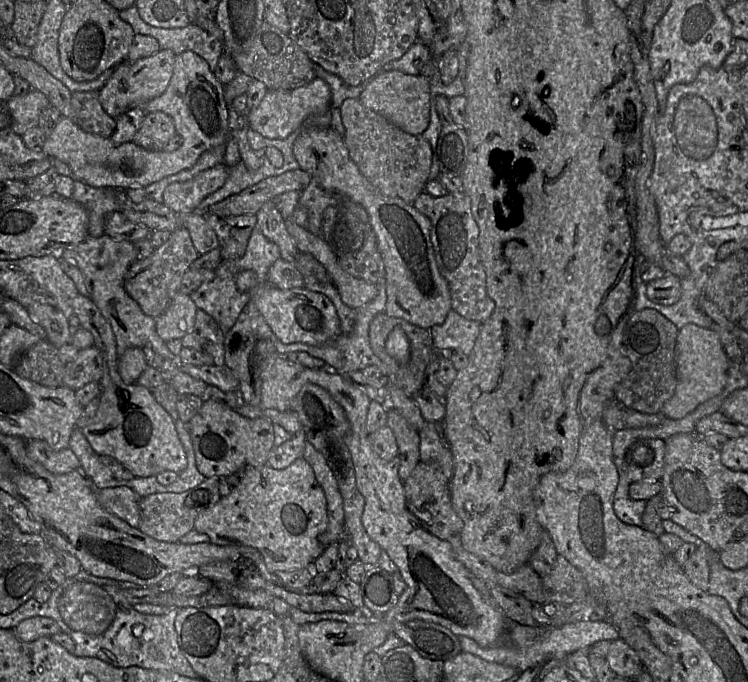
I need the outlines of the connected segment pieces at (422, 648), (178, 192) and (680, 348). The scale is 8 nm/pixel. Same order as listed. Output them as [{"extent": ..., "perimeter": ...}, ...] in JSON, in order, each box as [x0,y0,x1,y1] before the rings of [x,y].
[{"extent":[393,620,461,661],"perimeter":[[[424,620],[400,623],[393,633],[422,657],[446,661],[461,653],[458,636],[439,624]]]},{"extent":[162,163,228,213],"perimeter":[[[220,163],[189,180],[169,184],[163,192],[162,204],[176,213],[198,211],[200,203],[223,186],[228,177],[228,168]]]},{"extent":[660,324,730,420],"perimeter":[[[687,324],[679,330],[676,338],[675,364],[677,378],[675,392],[664,403],[660,412],[669,419],[678,420],[723,391],[727,383],[730,361],[715,331],[695,324]]]}]

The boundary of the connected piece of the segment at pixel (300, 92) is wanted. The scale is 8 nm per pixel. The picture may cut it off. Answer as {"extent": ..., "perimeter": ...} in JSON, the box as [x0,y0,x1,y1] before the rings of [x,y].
{"extent":[245,77,331,139],"perimeter":[[[315,77],[309,83],[290,90],[268,90],[255,108],[245,112],[247,124],[262,136],[273,139],[284,139],[299,129],[303,121],[315,114],[330,109],[331,90],[322,79]]]}

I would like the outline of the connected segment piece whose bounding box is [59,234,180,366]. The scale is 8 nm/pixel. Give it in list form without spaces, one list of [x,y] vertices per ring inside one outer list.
[[[106,234],[98,238],[88,236],[83,242],[66,248],[59,254],[60,258],[72,262],[82,272],[89,297],[112,328],[118,357],[129,348],[150,346],[164,359],[166,365],[176,366],[176,364],[180,364],[178,358],[157,334],[155,319],[143,313],[138,303],[124,288],[125,275],[135,261],[135,256],[134,243],[125,240],[117,241]]]

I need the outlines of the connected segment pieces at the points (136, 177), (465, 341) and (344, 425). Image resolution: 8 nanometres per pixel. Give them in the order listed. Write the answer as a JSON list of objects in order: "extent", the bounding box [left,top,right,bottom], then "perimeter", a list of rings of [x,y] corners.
[{"extent":[42,51,229,190],"perimeter":[[[193,51],[176,54],[173,74],[166,90],[159,96],[144,103],[134,103],[128,108],[140,107],[146,113],[162,111],[169,115],[174,123],[176,133],[182,138],[181,146],[172,152],[146,150],[134,142],[115,144],[110,137],[102,137],[85,132],[73,120],[61,117],[52,133],[46,138],[42,151],[50,158],[67,164],[75,180],[82,181],[91,187],[108,187],[126,190],[130,187],[146,187],[166,176],[191,168],[200,155],[208,149],[225,144],[229,135],[228,105],[224,99],[224,85],[215,77],[208,63]]]},{"extent":[429,310,481,356],"perimeter":[[[452,310],[444,322],[429,329],[435,351],[459,349],[469,356],[480,332],[481,323],[468,320]]]},{"extent":[291,383,381,566],"perimeter":[[[306,383],[291,401],[291,410],[297,414],[306,440],[323,455],[337,481],[343,500],[345,536],[349,543],[356,548],[358,560],[366,566],[377,565],[381,548],[367,535],[361,523],[365,500],[356,488],[351,455],[344,442],[349,431],[349,422],[344,409],[325,389],[312,383]]]}]

